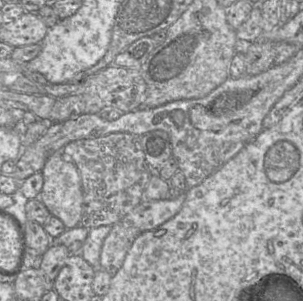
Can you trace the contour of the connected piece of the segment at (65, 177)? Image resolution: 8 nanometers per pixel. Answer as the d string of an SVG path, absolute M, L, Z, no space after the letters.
M63 153L48 157L43 169L43 186L38 199L50 214L60 219L66 229L80 225L83 191L80 173Z

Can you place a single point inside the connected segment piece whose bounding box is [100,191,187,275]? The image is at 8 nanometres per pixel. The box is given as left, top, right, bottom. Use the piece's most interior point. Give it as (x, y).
(150, 214)

